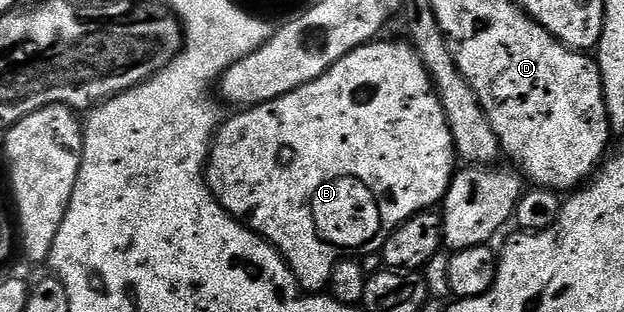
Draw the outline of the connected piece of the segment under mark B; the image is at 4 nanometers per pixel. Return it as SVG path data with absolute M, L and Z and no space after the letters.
M375 40L365 42L357 46L344 60L336 60L324 76L296 88L296 92L288 92L268 104L260 104L243 109L235 118L227 117L218 127L218 133L214 136L214 145L210 147L210 160L206 163L206 183L210 185L210 191L214 199L238 219L242 225L253 230L254 233L266 239L294 273L299 287L306 292L322 292L329 287L330 277L336 268L336 264L343 258L362 256L358 254L377 255L388 236L402 223L413 218L414 215L437 207L446 196L446 190L456 173L456 155L454 153L454 141L452 132L448 128L448 120L444 116L444 108L438 103L438 93L430 83L430 74L424 68L420 56L414 51L409 41L382 42Z

